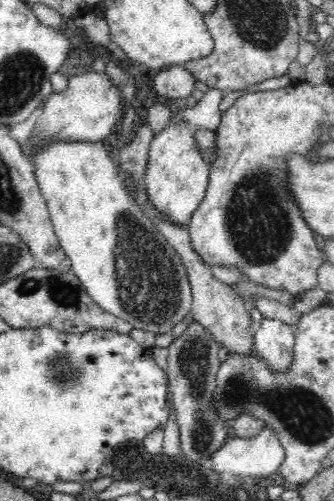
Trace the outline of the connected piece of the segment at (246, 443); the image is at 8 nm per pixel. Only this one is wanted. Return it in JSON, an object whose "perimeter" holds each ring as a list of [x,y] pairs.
{"perimeter":[[[264,427],[256,436],[250,438],[232,436],[220,446],[220,450],[216,450],[210,456],[212,467],[220,476],[223,474],[258,476],[266,478],[269,475],[279,472],[282,460],[286,458],[284,447],[276,437],[276,433],[268,427]]]}

